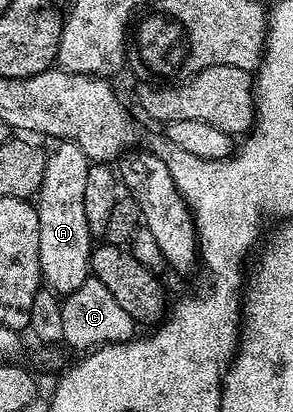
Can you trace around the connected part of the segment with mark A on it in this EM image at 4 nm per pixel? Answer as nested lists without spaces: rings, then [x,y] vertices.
[[[59,142],[52,153],[47,156],[46,171],[36,196],[39,215],[39,265],[45,284],[61,296],[68,296],[85,282],[91,274],[91,256],[94,248],[94,237],[89,231],[86,220],[86,177],[91,165],[87,155],[74,142]]]

